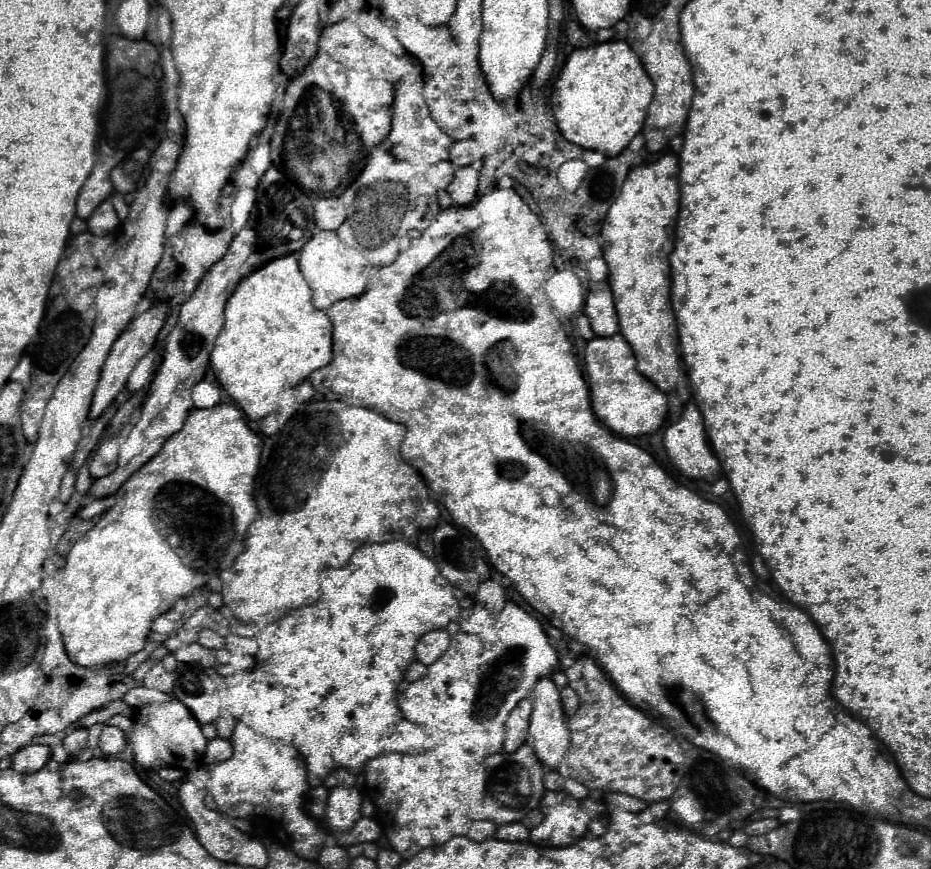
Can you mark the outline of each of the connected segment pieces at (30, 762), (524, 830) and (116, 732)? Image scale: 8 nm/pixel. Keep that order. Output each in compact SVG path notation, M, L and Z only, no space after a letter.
M27 744L15 752L15 768L19 772L39 772L51 758L51 748L47 744Z
M511 822L511 824L501 824L497 834L499 840L509 840L509 842L527 842L529 840L529 828L521 822Z
M105 726L103 734L101 734L99 750L105 756L115 756L115 754L119 754L123 750L123 746L125 746L125 734L115 726Z

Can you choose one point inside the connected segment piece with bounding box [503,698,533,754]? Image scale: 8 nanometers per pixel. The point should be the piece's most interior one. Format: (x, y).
(518, 723)

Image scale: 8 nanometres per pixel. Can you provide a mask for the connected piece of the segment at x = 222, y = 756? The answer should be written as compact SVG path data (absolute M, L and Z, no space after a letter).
M215 738L209 742L207 752L205 752L205 762L219 762L219 760L229 760L233 756L233 744L231 740L225 738Z

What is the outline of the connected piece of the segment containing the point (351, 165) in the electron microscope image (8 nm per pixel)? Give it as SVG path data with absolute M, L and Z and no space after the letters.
M349 18L323 30L317 54L309 60L299 76L295 76L285 94L283 124L277 126L275 140L271 140L271 160L277 170L299 178L303 188L313 196L339 196L361 172L369 150L387 136L391 128L393 88L399 80L415 80L419 64L411 56L397 58L379 44L365 38Z

